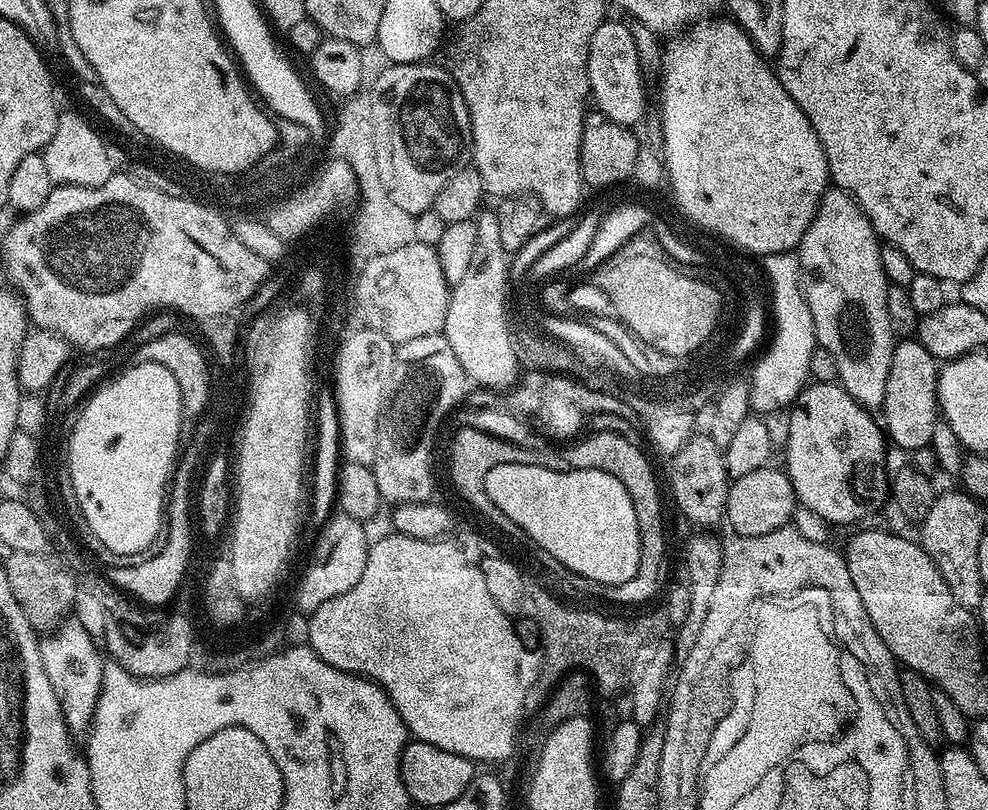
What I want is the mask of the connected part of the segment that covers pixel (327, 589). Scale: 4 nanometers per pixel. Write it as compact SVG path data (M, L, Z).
M343 514L329 515L319 529L320 537L316 540L316 549L312 552L312 561L294 589L299 611L311 614L322 606L322 602L330 602L330 598L338 598L338 594L346 594L362 578L362 570L366 566L366 558L370 547L370 536L364 533L365 525L359 520Z

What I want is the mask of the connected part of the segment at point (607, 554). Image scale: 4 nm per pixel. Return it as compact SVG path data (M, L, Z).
M503 463L494 466L490 470L490 474L485 476L485 490L489 494L491 501L494 502L494 506L500 507L502 514L504 514L510 522L514 522L515 526L520 527L525 536L528 536L533 543L544 550L560 568L562 566L566 571L573 572L576 576L581 576L582 581L592 581L598 584L622 584L629 581L630 578L634 577L634 574L637 573L640 559L638 557L638 541L634 538L634 526L636 525L632 520L634 507L628 505L626 502L628 499L626 486L624 486L618 478L613 476L613 474L603 473L602 470L590 469L574 469L569 472L559 472L558 470L546 470L537 464Z

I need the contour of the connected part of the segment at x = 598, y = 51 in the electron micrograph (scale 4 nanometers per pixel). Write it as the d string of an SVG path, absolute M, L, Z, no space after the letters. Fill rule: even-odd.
M605 18L594 30L588 51L588 90L595 111L610 118L610 122L632 128L646 113L644 81L646 76L640 71L637 47L627 23Z

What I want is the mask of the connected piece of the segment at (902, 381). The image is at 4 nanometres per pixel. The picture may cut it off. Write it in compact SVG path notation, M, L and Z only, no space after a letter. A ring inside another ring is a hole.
M904 338L893 347L890 358L890 374L886 378L886 394L882 409L882 427L887 439L892 440L900 448L905 448L905 453L911 454L919 448L929 447L934 438L934 426L942 420L940 403L936 400L936 378L938 375L938 361L931 356L930 351L920 344L916 338Z

